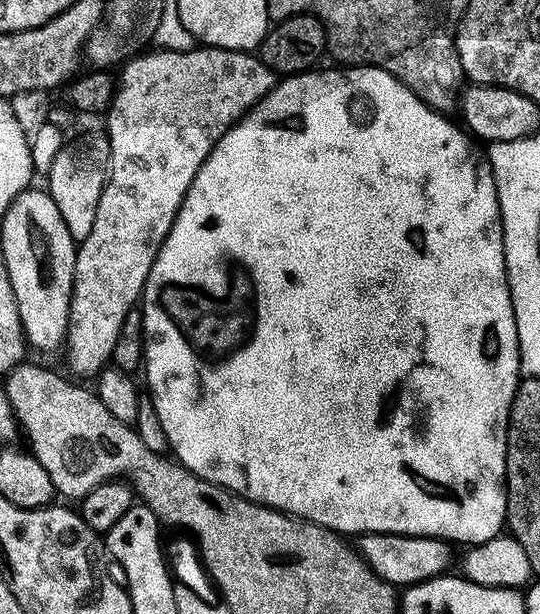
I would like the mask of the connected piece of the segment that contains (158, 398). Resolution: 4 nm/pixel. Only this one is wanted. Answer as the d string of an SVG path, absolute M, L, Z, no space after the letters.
M350 66L350 67L348 67L348 69L345 69L345 68L337 68L337 69L341 69L341 70L317 70L317 69L318 69L318 68L310 68L310 69L307 69L307 70L305 70L305 71L304 71L304 72L300 72L300 73L290 73L290 74L289 74L289 75L288 75L288 76L285 76L285 77L282 77L282 78L281 78L281 79L280 79L280 81L278 81L278 82L277 82L277 83L276 83L276 85L274 85L274 88L273 88L273 91L272 91L272 92L270 92L270 93L269 93L269 95L267 95L267 97L265 97L265 98L262 98L262 99L261 99L261 101L260 101L260 102L258 102L258 103L257 103L257 105L256 105L256 106L254 106L254 107L253 107L253 109L252 109L252 110L250 110L250 111L249 111L249 113L248 113L248 114L246 114L246 115L245 115L245 117L243 117L243 118L240 118L240 120L239 120L239 121L237 121L237 122L235 122L235 123L233 123L233 125L232 125L232 126L230 126L230 128L229 128L229 130L228 130L228 132L226 132L226 134L224 134L224 135L223 135L223 137L222 137L222 138L220 138L220 140L218 140L218 141L217 141L217 143L216 143L216 144L215 144L215 148L214 148L214 149L213 149L213 150L212 150L212 152L211 152L211 153L209 153L209 155L208 155L208 156L207 156L207 160L206 160L206 161L205 161L205 163L203 163L203 165L202 165L202 166L201 166L201 167L200 167L200 168L199 168L199 172L198 172L198 173L197 173L197 175L196 175L196 176L195 176L195 180L194 180L194 181L193 181L193 183L192 183L192 184L191 184L191 188L190 188L190 189L189 189L189 190L188 190L188 192L186 192L186 194L185 194L185 199L184 199L184 200L183 200L183 204L182 204L182 205L181 205L181 206L180 206L180 208L178 208L178 209L177 209L177 215L176 215L176 216L175 216L175 220L174 220L174 221L173 221L173 223L172 223L172 224L171 224L171 232L170 232L170 233L169 233L169 235L168 235L168 236L167 236L167 237L166 237L166 238L165 238L165 239L164 239L164 240L163 240L163 244L162 244L162 245L161 245L161 247L160 247L160 248L159 248L159 252L158 252L158 253L157 253L157 258L156 258L156 259L155 259L155 260L154 260L154 262L153 262L153 263L152 263L152 264L151 264L151 272L150 272L150 273L149 273L149 275L148 275L148 276L147 276L147 280L146 280L146 281L145 281L145 289L144 289L144 291L143 291L143 293L142 293L142 295L141 295L141 297L140 297L140 299L139 299L139 309L140 309L140 311L141 311L141 317L142 317L142 319L143 319L143 329L144 329L144 332L145 332L145 356L144 356L144 359L143 359L143 375L144 375L144 374L145 374L145 378L146 378L146 380L147 380L147 381L149 381L149 394L150 394L150 396L151 396L151 397L153 397L153 410L154 410L154 412L155 412L155 413L157 413L157 422L158 422L158 424L159 424L159 425L161 425L161 430L162 430L162 432L163 432L163 433L165 433L165 438L166 438L166 440L167 440L167 441L169 441L169 446L170 446L170 448L171 448L171 449L173 449L173 451L171 451L171 454L172 454L172 457L173 457L173 458L174 458L174 459L176 459L176 461L178 461L178 462L180 462L180 463L181 463L181 465L182 465L182 466L186 466L186 467L187 467L187 469L188 469L188 470L190 470L190 471L191 471L191 472L195 472L195 473L196 473L196 474L197 474L197 475L198 475L198 476L200 476L200 478L202 478L202 479L203 479L203 480L207 480L207 481L208 481L208 482L214 482L214 483L215 483L215 485L216 485L216 486L222 486L222 487L223 487L223 489L225 489L225 490L229 490L229 491L231 491L231 493L232 493L232 494L239 494L239 495L241 495L241 497L243 497L243 498L250 498L250 500L252 500L252 501L253 501L253 502L260 502L260 503L261 503L261 505L263 505L263 506L272 506L272 507L273 507L273 509L274 509L274 510L281 510L281 511L282 511L282 512L284 512L284 513L285 513L285 514L292 514L292 515L293 515L293 517L295 517L295 518L305 518L305 519L307 519L307 520L308 520L308 521L309 521L309 522L314 522L314 523L315 523L315 524L319 524L319 525L320 525L320 526L325 526L325 527L326 527L326 528L328 528L328 530L336 530L336 531L337 531L337 533L338 533L338 534L340 534L340 535L342 535L342 536L350 536L350 535L349 535L349 534L354 534L354 536L360 536L360 535L363 535L363 534L410 534L410 535L411 535L411 536L419 536L419 537L420 537L420 538L444 538L444 539L445 539L445 541L446 541L446 542L448 542L448 543L450 543L450 544L456 544L456 542L465 542L465 543L464 543L464 545L465 545L465 546L466 546L466 547L471 547L471 546L478 546L478 545L479 545L479 544L483 544L483 543L484 543L484 542L486 542L486 541L487 541L487 540L491 540L491 539L492 539L492 538L495 538L495 537L498 537L498 535L500 535L500 534L501 534L501 533L502 533L502 530L503 530L503 527L504 527L504 526L505 526L505 525L506 525L506 521L505 521L505 457L506 457L506 456L507 456L507 432L508 432L508 431L509 431L509 409L510 409L510 408L511 408L511 404L512 404L512 403L513 403L513 397L514 397L514 396L515 396L515 392L516 392L516 391L517 391L517 384L518 384L518 381L519 381L519 379L520 379L520 378L521 378L521 377L522 377L522 374L523 374L523 371L522 371L522 368L521 368L521 353L520 353L520 352L519 352L519 340L518 340L518 339L517 339L517 325L516 325L516 324L515 324L515 312L514 312L514 311L513 311L513 305L512 305L512 304L511 304L511 292L510 292L510 291L509 291L509 277L508 277L508 276L507 276L507 272L506 272L506 271L505 271L505 241L504 241L504 240L503 240L503 232L502 232L502 231L501 231L501 209L500 209L500 208L499 208L499 200L498 200L498 199L497 199L497 185L496 185L496 184L495 184L495 180L494 180L494 179L493 179L493 169L492 169L492 168L491 168L491 164L490 164L490 163L489 163L489 161L488 161L488 160L487 160L487 158L486 158L486 155L485 155L485 154L484 154L484 153L481 153L481 154L477 154L477 155L473 155L473 146L472 146L472 144L473 144L473 145L474 145L474 143L473 143L473 142L472 142L472 141L471 141L471 138L470 138L470 135L469 135L469 134L468 134L468 133L466 133L466 131L465 131L465 130L464 130L464 129L462 129L462 127L461 127L461 126L460 126L460 125L458 125L458 126L459 126L459 127L457 127L457 126L452 126L452 124L451 124L451 123L449 123L449 122L448 122L448 120L447 120L447 119L445 119L445 118L448 118L448 117L446 117L446 115L445 115L445 114L444 114L444 113L441 113L441 112L438 112L438 111L436 111L436 110L433 110L433 109L432 109L432 108L430 108L430 107L429 107L429 106L428 106L428 104L426 104L426 102L424 102L424 101L423 101L423 100L419 100L419 96L415 96L415 92L411 92L411 91L410 91L410 90L409 90L409 89L407 89L407 88L406 88L406 86L405 86L405 85L403 85L403 83L401 83L401 81L399 81L399 80L398 80L398 79L397 79L397 78L396 78L396 77L395 77L395 75L393 75L393 74L389 74L389 73L387 73L387 72L386 72L386 70L380 70L380 69L379 69L379 67L377 67L377 66Z

